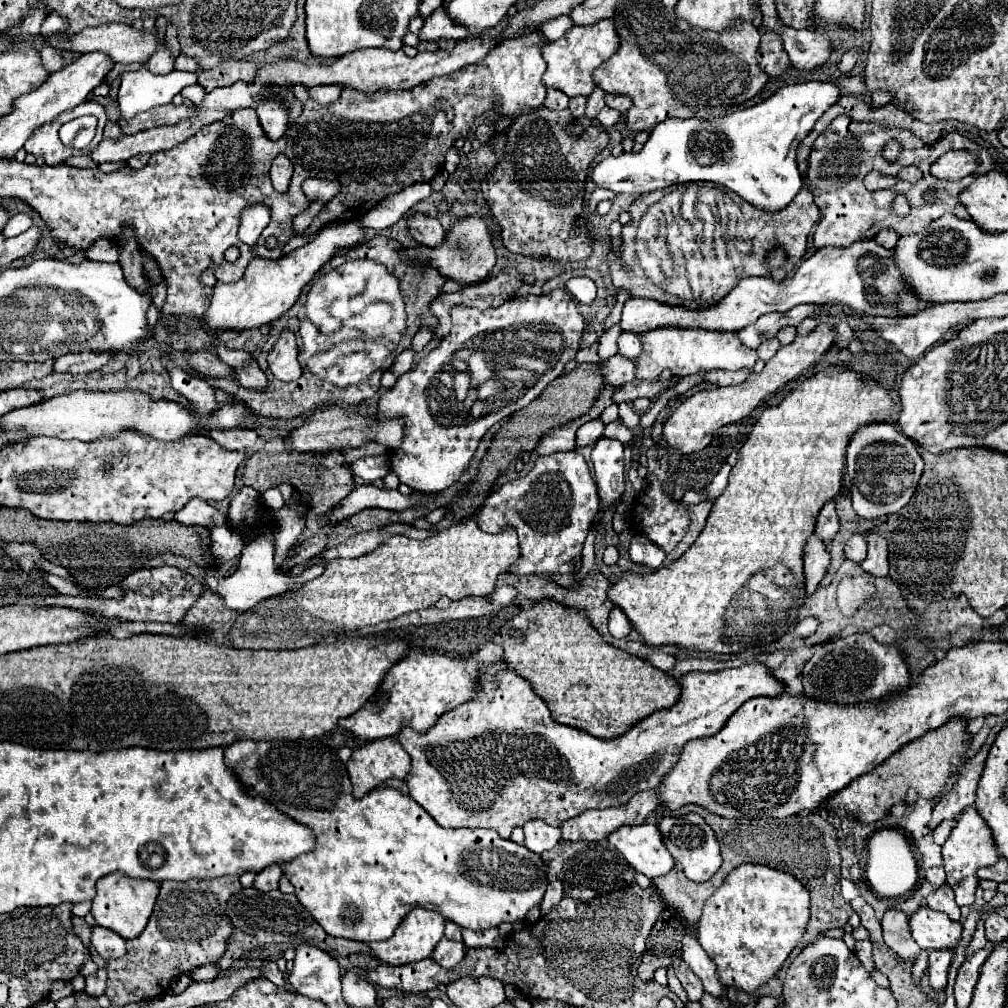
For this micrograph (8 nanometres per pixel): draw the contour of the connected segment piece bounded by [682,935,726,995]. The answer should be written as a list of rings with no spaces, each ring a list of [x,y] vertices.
[[[684,935],[684,939],[682,939],[682,961],[688,963],[690,969],[702,979],[704,989],[708,993],[712,993],[712,995],[724,995],[726,993],[726,989],[716,979],[714,963],[708,959],[706,951],[700,947],[696,937],[692,937],[692,935]]]

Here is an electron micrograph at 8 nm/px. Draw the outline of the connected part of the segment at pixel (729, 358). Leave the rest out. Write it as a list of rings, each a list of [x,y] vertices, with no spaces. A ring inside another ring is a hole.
[[[660,327],[654,331],[646,331],[642,335],[644,351],[636,357],[636,377],[638,379],[658,379],[664,369],[670,369],[676,377],[686,377],[696,371],[710,371],[710,369],[726,369],[738,371],[742,367],[752,369],[758,355],[754,349],[742,347],[734,333],[720,333],[720,331],[706,331],[706,329],[682,329],[682,327]]]

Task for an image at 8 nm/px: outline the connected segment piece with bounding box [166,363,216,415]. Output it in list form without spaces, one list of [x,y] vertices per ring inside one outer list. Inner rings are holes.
[[[166,363],[166,367],[170,369],[170,377],[172,377],[172,389],[178,391],[182,397],[186,397],[190,403],[198,405],[198,409],[206,415],[206,411],[212,411],[216,407],[214,401],[214,389],[200,377],[194,377],[190,373],[184,373],[180,367],[176,367],[174,363]]]

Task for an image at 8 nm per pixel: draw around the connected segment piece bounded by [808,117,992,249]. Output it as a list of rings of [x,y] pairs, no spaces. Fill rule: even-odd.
[[[836,117],[834,125],[830,125],[814,143],[812,151],[810,151],[810,167],[808,167],[808,185],[810,189],[816,193],[814,201],[820,207],[822,219],[820,219],[820,233],[814,233],[814,245],[818,249],[822,247],[850,247],[852,243],[860,241],[860,239],[872,239],[880,229],[894,229],[898,235],[910,235],[910,233],[922,233],[926,229],[928,223],[932,223],[936,217],[944,215],[946,211],[954,213],[960,219],[968,219],[968,211],[966,207],[958,201],[958,195],[972,183],[968,179],[950,183],[950,181],[942,181],[936,179],[934,175],[930,175],[930,165],[944,155],[946,151],[952,149],[966,149],[970,153],[976,153],[980,157],[980,163],[992,163],[992,157],[988,153],[986,147],[974,143],[972,139],[960,135],[960,133],[948,133],[942,139],[938,139],[934,145],[924,145],[920,139],[916,139],[910,131],[906,129],[890,129],[890,127],[878,127],[878,125],[864,125],[864,123],[856,123],[850,117]],[[866,139],[880,139],[878,147],[870,149],[868,145],[872,145]],[[888,141],[898,141],[902,145],[902,151],[898,155],[898,159],[894,163],[888,163],[888,169],[892,177],[898,175],[898,171],[906,165],[916,165],[924,171],[924,177],[916,183],[906,183],[906,181],[896,181],[896,185],[892,189],[886,191],[868,191],[862,183],[862,175],[854,175],[854,173],[868,173],[872,169],[880,171],[882,175],[886,175],[886,159],[882,157],[882,149]],[[928,187],[936,187],[940,191],[940,201],[936,201],[936,205],[924,205],[922,201],[922,193]],[[896,193],[904,193],[908,197],[910,203],[910,215],[908,217],[898,217],[890,211],[892,199]]]

